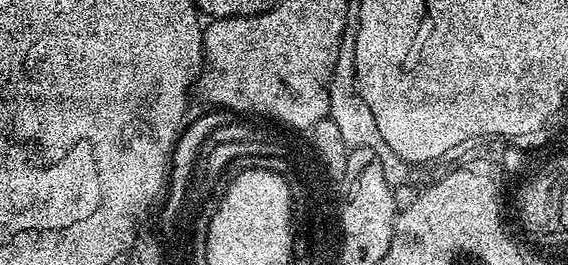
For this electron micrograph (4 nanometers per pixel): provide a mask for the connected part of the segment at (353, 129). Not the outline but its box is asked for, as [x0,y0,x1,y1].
[329,27,411,186]

